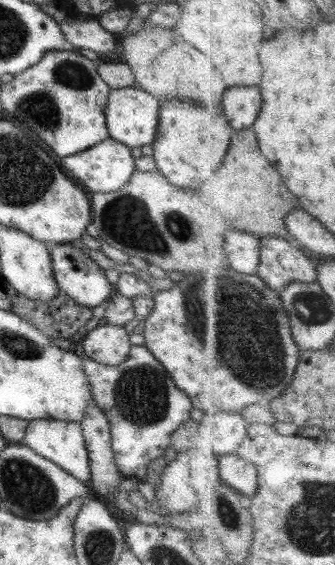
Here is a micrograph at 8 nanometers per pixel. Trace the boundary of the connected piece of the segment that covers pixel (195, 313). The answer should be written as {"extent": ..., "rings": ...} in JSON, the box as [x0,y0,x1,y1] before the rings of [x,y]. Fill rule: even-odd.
{"extent":[138,267,300,416],"rings":[[[232,267],[188,273],[192,275],[186,275],[178,285],[152,294],[151,314],[140,323],[138,330],[143,336],[145,348],[156,361],[160,361],[162,367],[166,367],[174,385],[188,396],[195,416],[220,411],[240,414],[254,403],[268,403],[282,397],[294,379],[300,349],[292,335],[291,318],[279,292],[268,287],[258,274],[238,273]]]}

